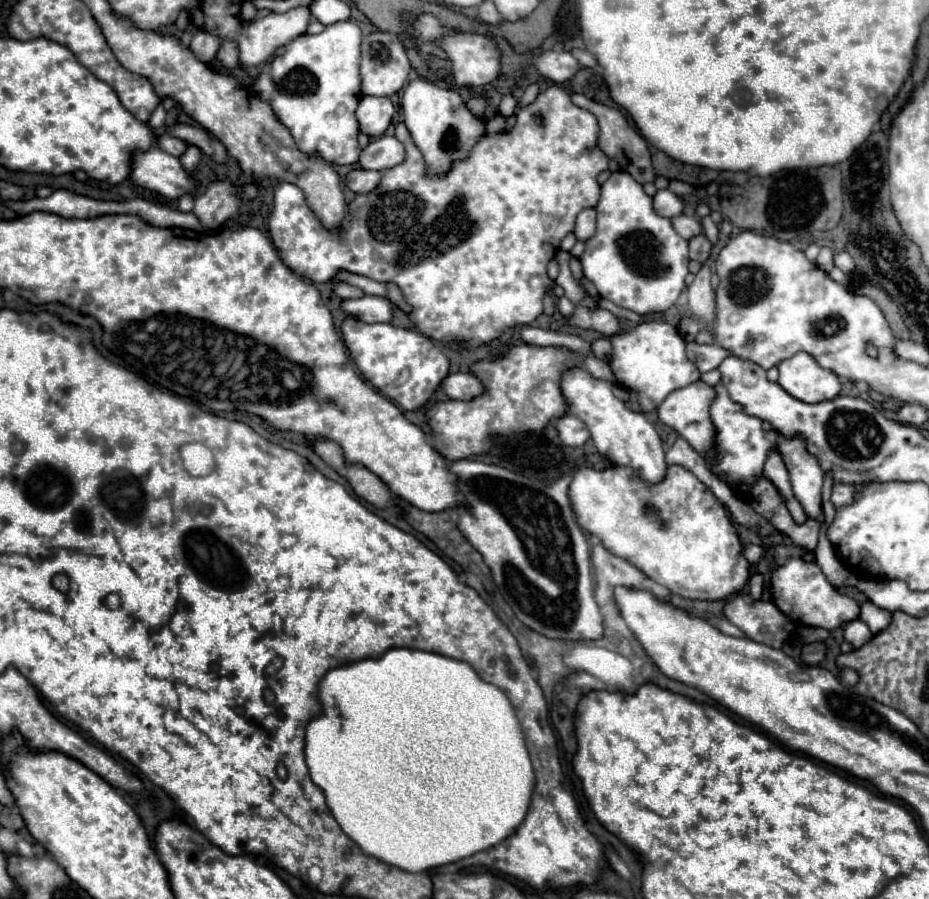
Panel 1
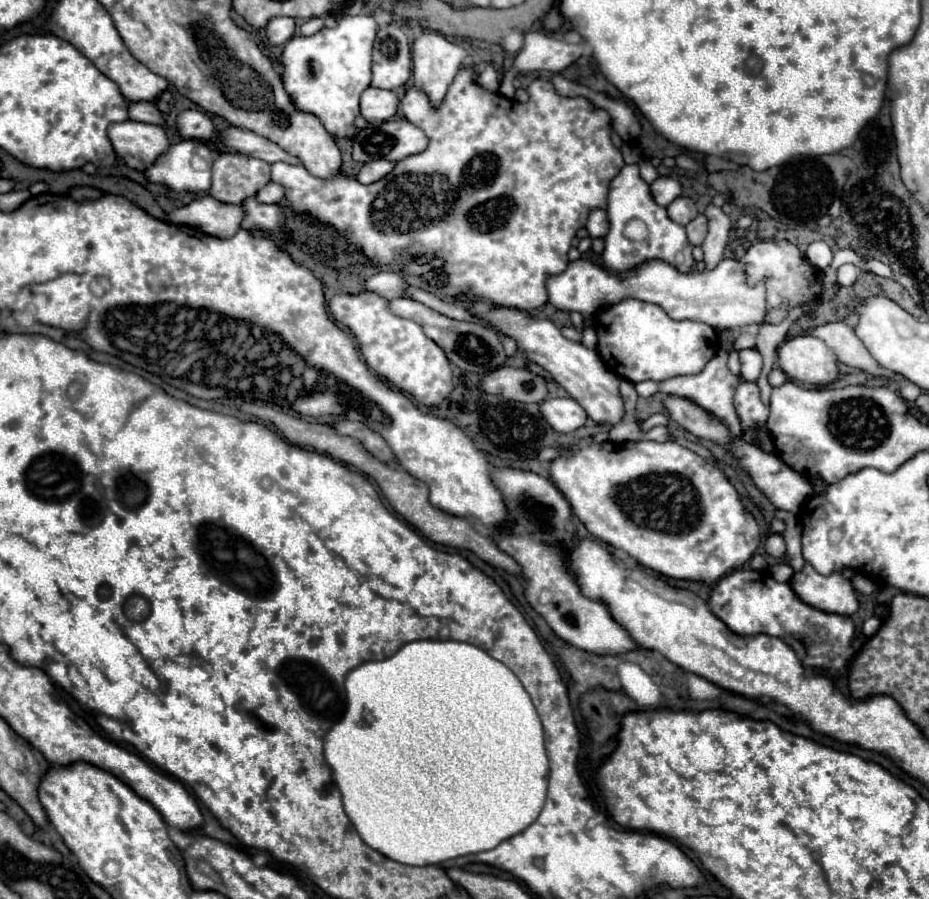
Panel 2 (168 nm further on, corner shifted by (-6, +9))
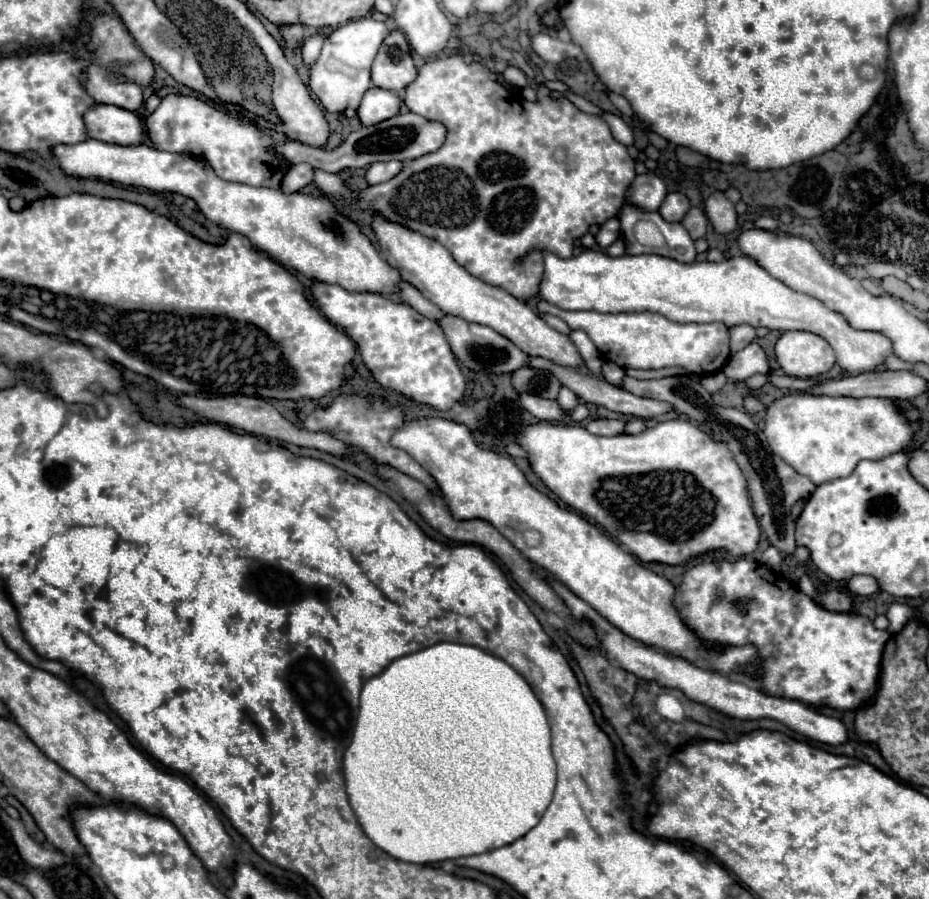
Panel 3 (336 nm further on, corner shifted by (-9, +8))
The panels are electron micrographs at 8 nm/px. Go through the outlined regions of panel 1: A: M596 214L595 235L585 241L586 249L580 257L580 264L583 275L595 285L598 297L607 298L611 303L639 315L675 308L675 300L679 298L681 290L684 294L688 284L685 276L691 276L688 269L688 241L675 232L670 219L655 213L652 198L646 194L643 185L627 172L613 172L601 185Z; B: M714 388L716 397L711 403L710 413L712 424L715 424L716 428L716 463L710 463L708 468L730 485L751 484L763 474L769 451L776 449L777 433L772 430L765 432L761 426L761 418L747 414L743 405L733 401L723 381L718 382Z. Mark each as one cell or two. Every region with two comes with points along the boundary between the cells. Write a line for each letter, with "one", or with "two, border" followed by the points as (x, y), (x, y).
A: one
B: one

